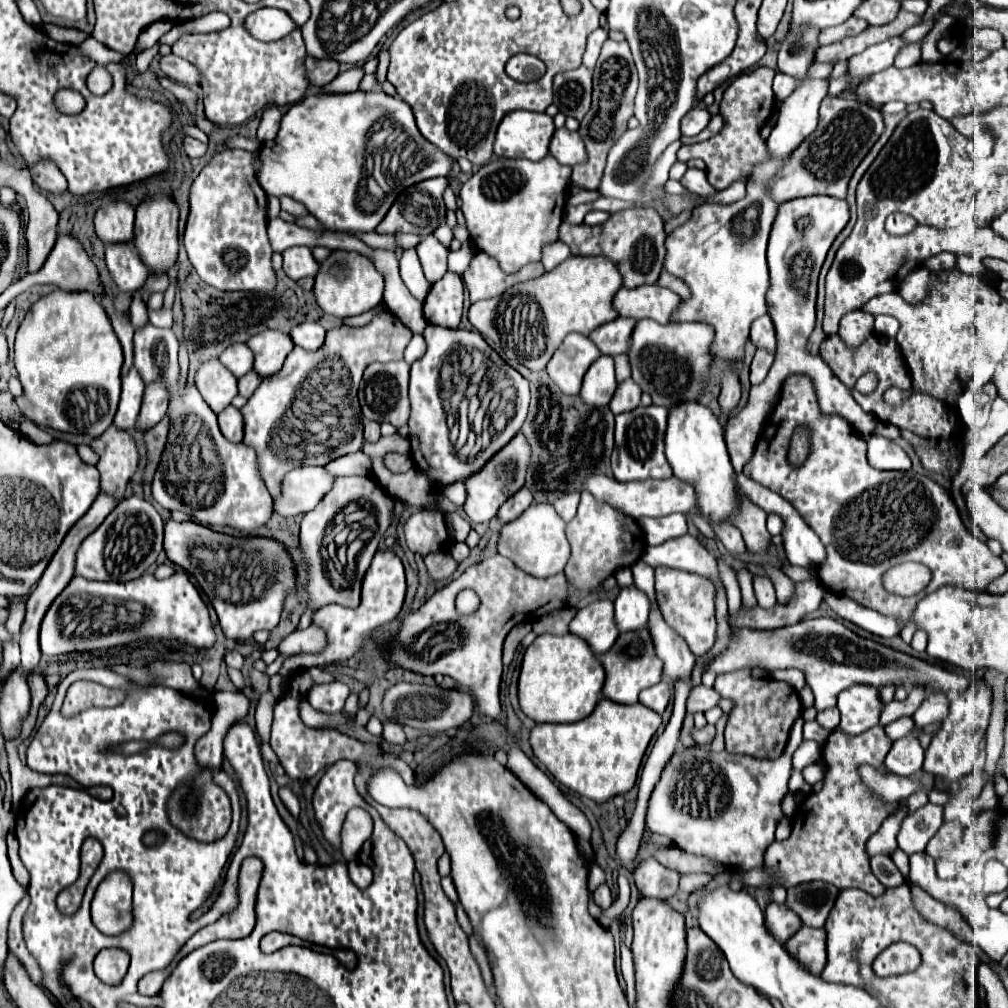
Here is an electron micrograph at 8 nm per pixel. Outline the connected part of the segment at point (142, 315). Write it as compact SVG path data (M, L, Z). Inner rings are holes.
M139 291L133 293L133 303L131 303L129 315L131 315L133 327L141 327L143 323L147 323L147 307L145 307L145 303L141 301L141 293L139 293Z

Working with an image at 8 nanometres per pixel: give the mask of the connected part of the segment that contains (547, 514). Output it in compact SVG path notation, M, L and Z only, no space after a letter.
M531 505L521 517L505 523L499 537L499 553L511 559L519 569L535 577L549 577L563 573L569 559L569 541L565 537L565 521L553 505Z

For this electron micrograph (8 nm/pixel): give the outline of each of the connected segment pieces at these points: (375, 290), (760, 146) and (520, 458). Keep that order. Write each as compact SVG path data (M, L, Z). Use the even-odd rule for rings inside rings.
M331 251L331 255L321 263L319 273L315 275L315 297L319 307L339 319L361 315L377 307L383 299L385 279L377 271L373 259L355 253L355 251Z
M759 67L753 73L739 75L723 93L721 101L721 115L725 119L725 127L719 135L711 137L709 141L683 145L677 151L679 161L689 161L691 157L701 157L707 165L707 179L715 189L727 189L733 181L745 177L749 181L753 163L759 163L767 153L767 145L761 139L759 131L770 118L770 106L775 105L775 95L772 89L775 71L769 67Z
M517 433L477 475L473 475L471 479L465 481L467 487L467 501L463 505L467 517L471 519L471 523L489 523L491 519L497 517L499 507L515 493L523 487L525 483L525 469L527 469L527 461L531 457L531 449L525 441L525 437L521 433Z

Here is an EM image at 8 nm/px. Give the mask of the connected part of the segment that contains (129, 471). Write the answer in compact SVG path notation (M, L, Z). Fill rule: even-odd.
M111 425L105 435L93 439L89 447L99 455L97 469L101 473L101 493L123 501L127 485L139 467L139 449L135 439Z

